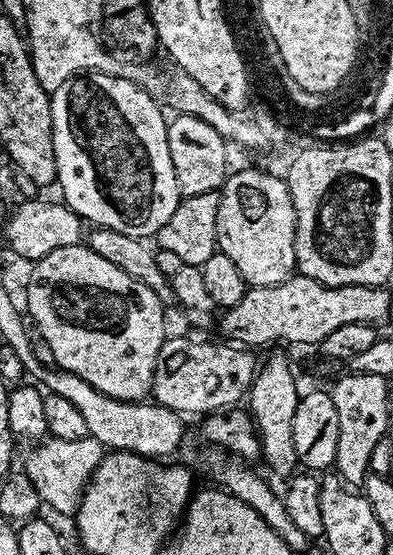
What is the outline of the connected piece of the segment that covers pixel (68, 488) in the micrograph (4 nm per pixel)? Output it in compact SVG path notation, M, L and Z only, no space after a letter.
M90 436L76 442L51 444L55 446L43 445L47 444L39 444L32 449L36 450L27 458L25 473L32 481L33 488L39 493L40 503L44 507L52 506L59 514L74 515L83 487L91 479L91 474L97 468L97 464L103 459L105 448L96 438Z

